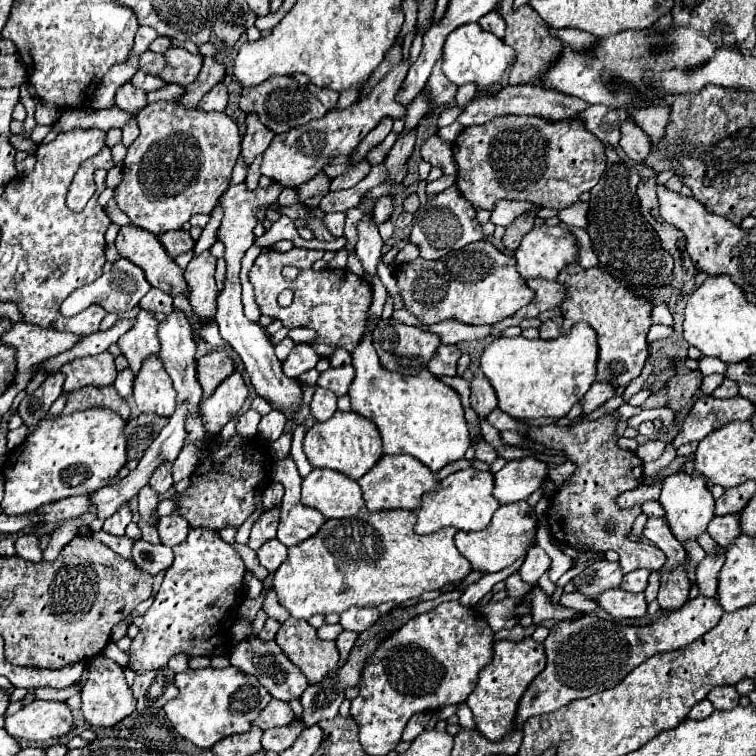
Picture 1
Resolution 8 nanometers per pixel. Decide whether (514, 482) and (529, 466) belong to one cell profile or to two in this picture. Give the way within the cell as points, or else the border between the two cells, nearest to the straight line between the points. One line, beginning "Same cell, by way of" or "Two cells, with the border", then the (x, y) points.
Same cell, by way of (523, 476)

